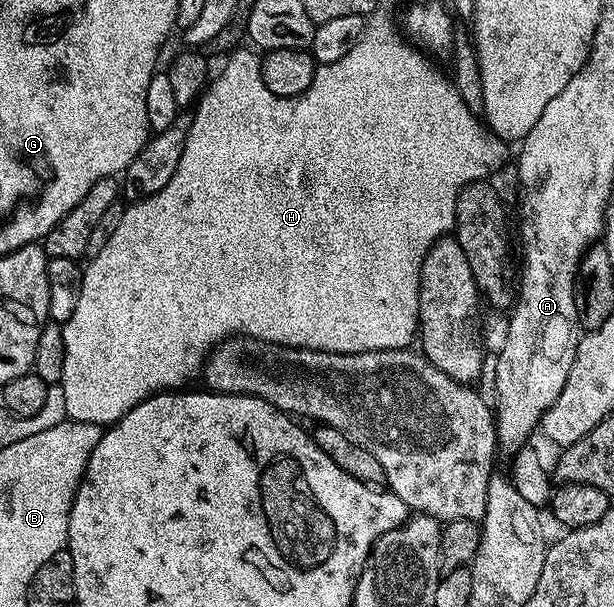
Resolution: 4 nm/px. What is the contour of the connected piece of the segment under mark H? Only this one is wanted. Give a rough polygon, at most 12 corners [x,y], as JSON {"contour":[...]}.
{"contour":[[370,24],[280,97],[246,47],[64,330],[109,425],[236,333],[407,349],[504,163]]}

